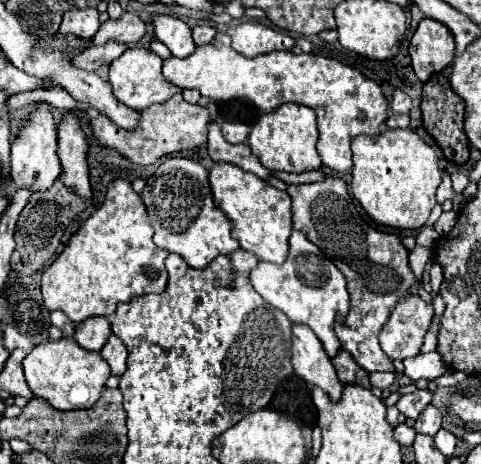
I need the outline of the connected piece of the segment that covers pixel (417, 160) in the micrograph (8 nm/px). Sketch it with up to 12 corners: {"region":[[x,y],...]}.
{"region":[[414,129],[352,141],[352,195],[382,225],[420,229],[442,181]]}

